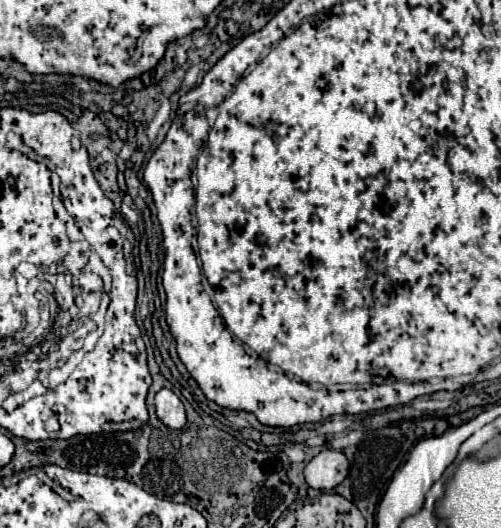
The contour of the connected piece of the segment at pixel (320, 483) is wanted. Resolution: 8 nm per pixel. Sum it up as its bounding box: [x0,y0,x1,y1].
[304,449,348,491]

